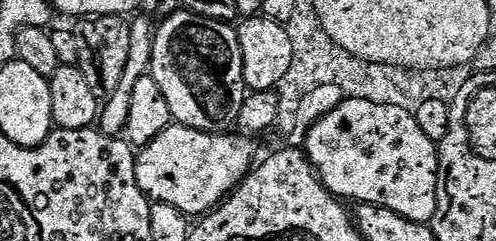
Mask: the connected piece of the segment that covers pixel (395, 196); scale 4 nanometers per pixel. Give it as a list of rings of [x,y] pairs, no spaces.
[[[344,98],[305,133],[305,140],[311,167],[336,198],[388,208],[418,224],[434,221],[439,201],[439,149],[436,141],[425,138],[425,130],[417,126],[412,113],[397,106]]]

